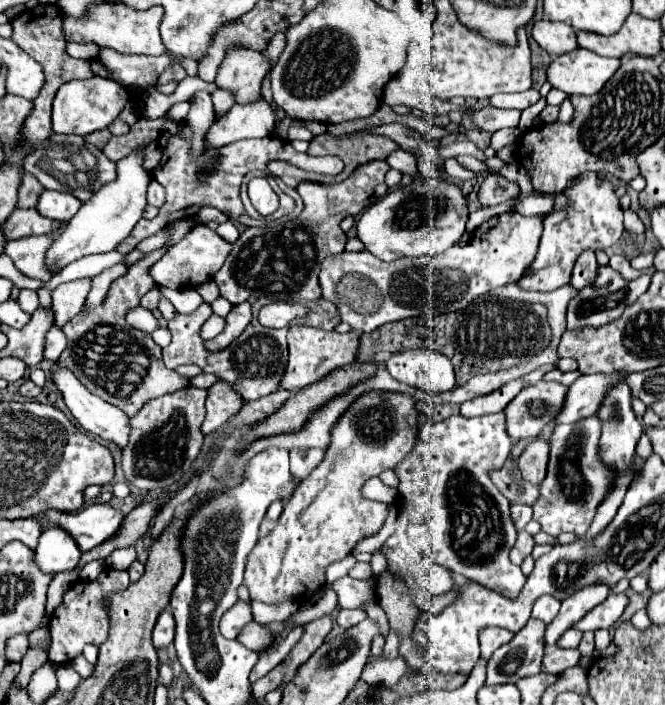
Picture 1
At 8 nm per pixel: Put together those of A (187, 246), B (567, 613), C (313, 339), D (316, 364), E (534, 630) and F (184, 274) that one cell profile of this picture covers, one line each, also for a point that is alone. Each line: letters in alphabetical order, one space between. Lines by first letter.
A F
B
C D
E

